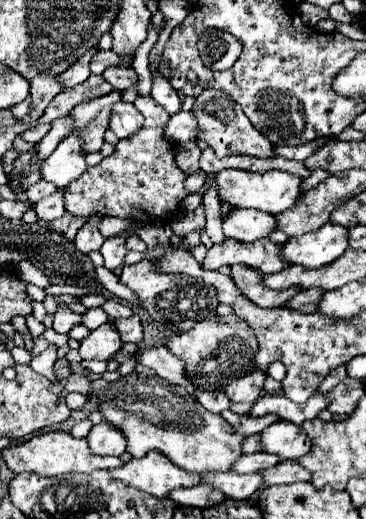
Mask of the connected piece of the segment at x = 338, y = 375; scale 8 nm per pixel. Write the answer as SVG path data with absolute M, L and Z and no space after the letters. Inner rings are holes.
M344 366L332 370L332 372L322 380L322 384L320 384L320 392L322 392L322 394L330 392L330 390L332 390L336 384L340 384L346 376L348 376L348 374L346 374L346 368L344 368Z

